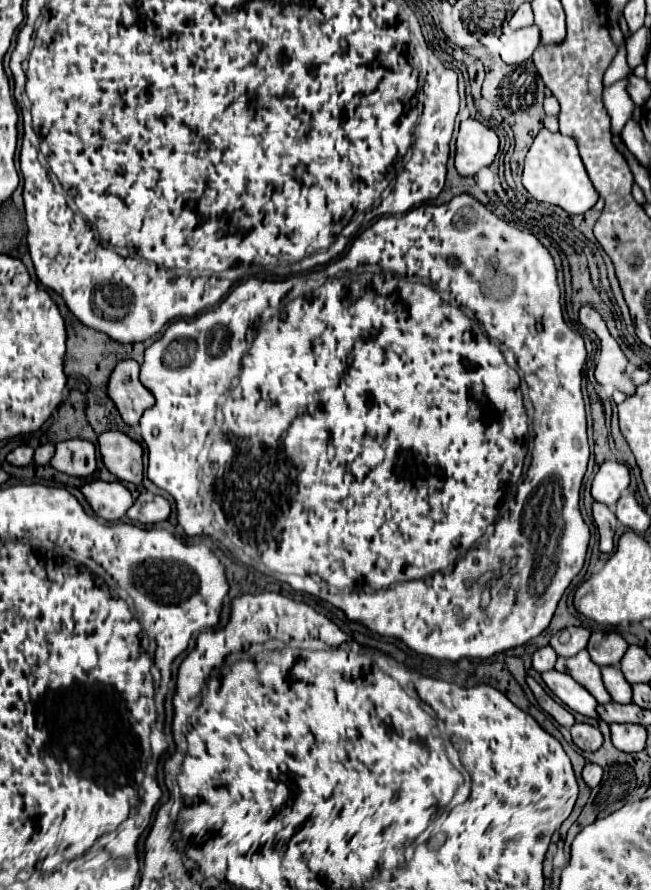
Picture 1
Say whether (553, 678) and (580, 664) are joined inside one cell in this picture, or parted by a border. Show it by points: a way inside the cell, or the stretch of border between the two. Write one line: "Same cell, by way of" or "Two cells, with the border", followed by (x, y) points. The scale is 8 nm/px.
Two cells, with the border (555, 669), (558, 672), (565, 672), (572, 676), (578, 684), (584, 686), (590, 694), (594, 695), (599, 704)

